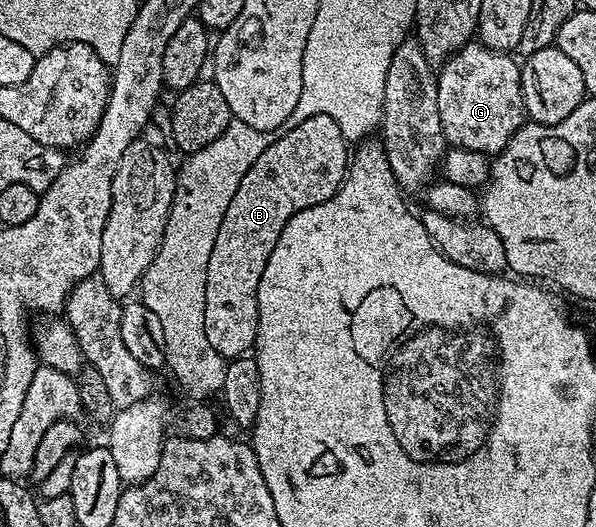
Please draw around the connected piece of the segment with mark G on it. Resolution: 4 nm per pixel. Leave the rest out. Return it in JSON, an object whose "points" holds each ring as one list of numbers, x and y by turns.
{"points":[[471,41,441,64,437,72,440,122,450,147,472,149,484,156,493,157,505,149,508,141,512,141,514,134,527,122,522,96,522,69,519,60,514,60,514,57,513,54,484,47,481,42]]}

